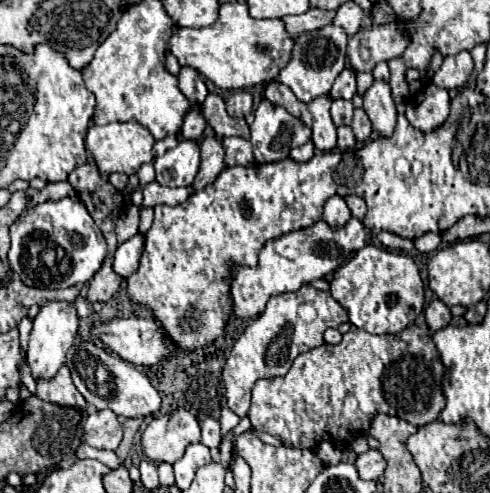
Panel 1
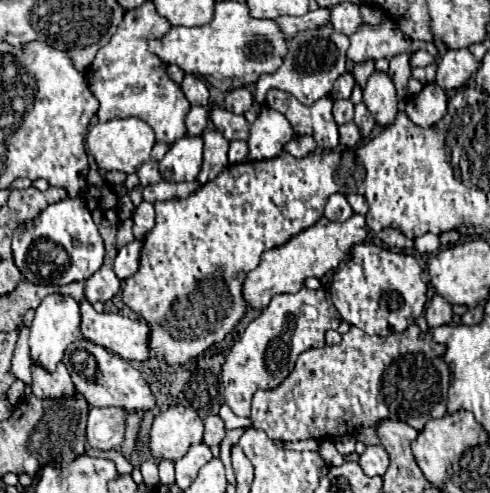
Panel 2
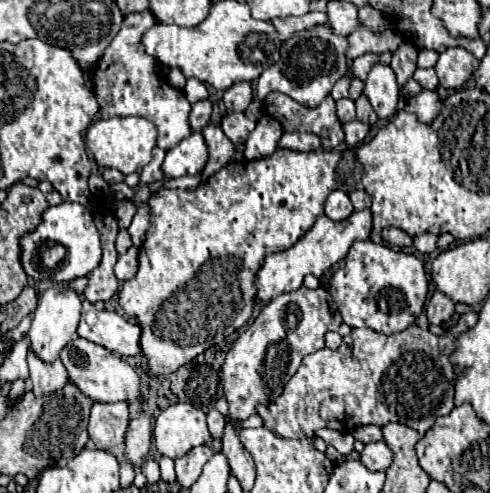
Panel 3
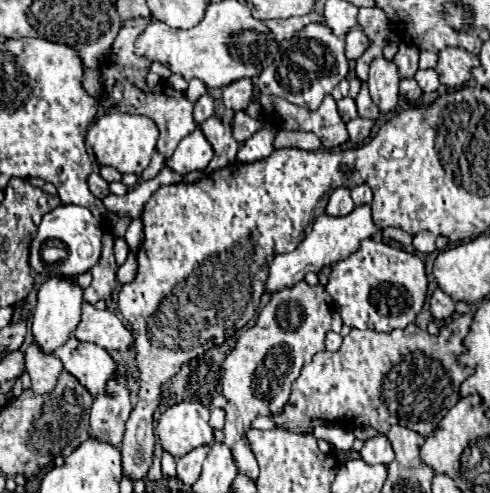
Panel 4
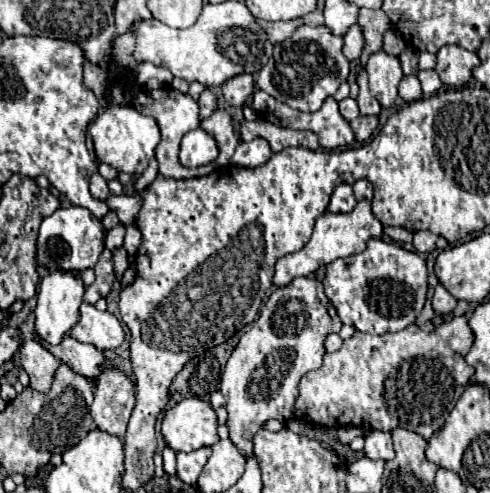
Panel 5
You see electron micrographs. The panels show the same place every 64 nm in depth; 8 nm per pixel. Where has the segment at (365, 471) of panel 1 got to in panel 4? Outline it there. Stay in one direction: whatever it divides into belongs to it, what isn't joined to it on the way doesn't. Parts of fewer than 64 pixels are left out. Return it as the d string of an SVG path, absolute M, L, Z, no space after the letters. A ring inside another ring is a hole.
M384 434L366 440L360 454L366 464L390 464L394 460L392 446L388 444L388 438Z

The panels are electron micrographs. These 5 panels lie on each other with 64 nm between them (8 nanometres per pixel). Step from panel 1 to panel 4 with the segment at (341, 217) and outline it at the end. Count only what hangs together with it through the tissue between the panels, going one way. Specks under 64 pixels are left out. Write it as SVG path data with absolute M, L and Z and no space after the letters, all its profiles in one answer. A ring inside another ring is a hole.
M336 188L328 200L326 214L328 216L346 216L352 210L354 210L354 202L350 198L350 190L348 188Z

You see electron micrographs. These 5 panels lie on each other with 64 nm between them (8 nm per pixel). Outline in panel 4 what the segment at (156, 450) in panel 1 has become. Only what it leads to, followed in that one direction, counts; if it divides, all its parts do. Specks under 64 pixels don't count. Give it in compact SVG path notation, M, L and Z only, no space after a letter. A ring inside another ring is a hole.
M180 402L162 412L156 436L160 446L174 458L192 448L214 444L214 430L208 424L210 410L200 402Z

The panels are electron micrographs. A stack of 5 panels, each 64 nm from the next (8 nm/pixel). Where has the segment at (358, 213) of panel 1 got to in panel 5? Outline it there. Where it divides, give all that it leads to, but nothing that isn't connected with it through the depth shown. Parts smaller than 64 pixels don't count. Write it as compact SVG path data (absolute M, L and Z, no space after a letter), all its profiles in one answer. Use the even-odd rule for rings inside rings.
M358 180L354 186L354 198L360 200L372 200L372 184L368 180Z

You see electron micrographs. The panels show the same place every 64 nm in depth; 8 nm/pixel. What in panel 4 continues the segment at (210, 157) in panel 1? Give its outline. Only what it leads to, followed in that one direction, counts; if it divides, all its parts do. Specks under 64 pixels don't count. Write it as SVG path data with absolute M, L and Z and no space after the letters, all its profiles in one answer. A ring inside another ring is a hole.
M212 116L200 126L200 130L204 132L206 140L210 142L212 150L214 150L214 158L206 166L204 174L212 174L212 172L216 172L216 170L220 170L220 168L224 168L236 160L238 142L234 140L230 128L226 124L222 124L222 120Z

